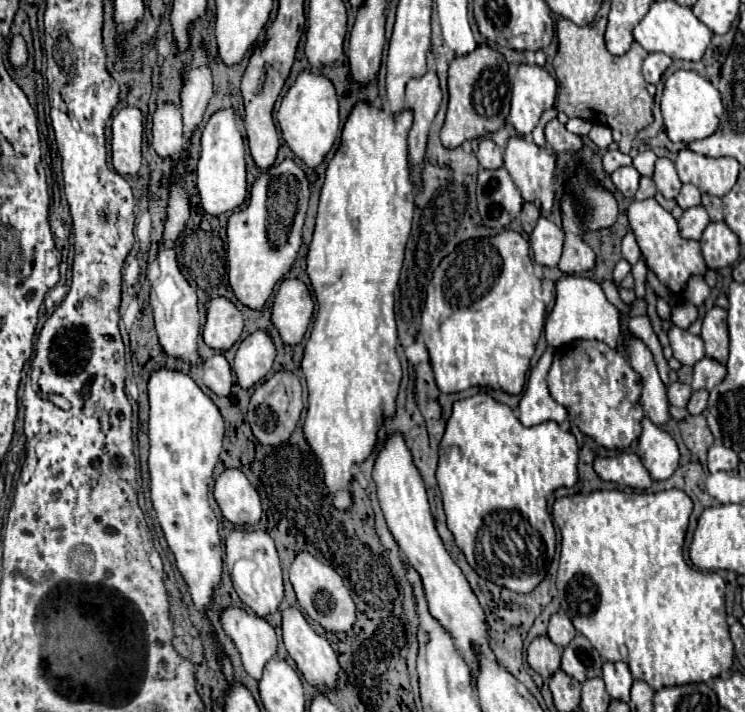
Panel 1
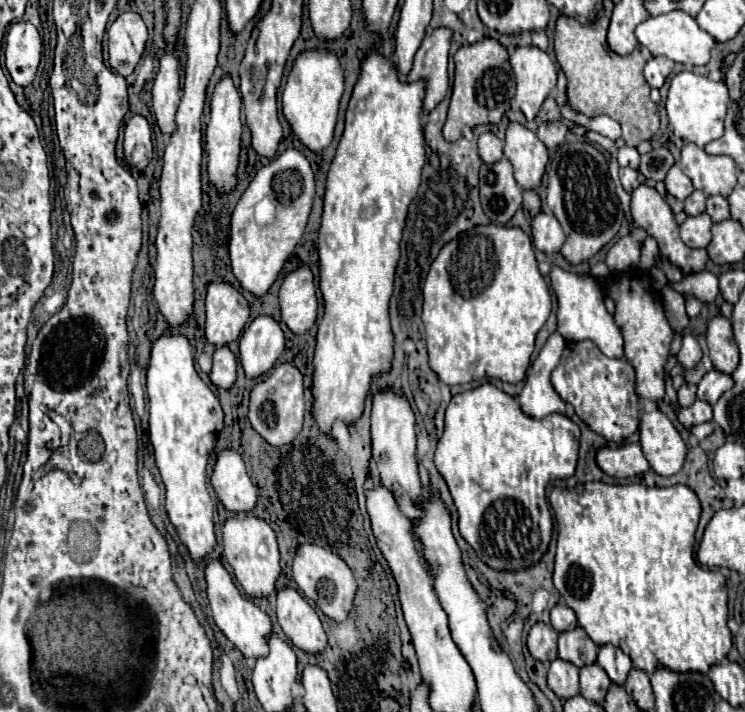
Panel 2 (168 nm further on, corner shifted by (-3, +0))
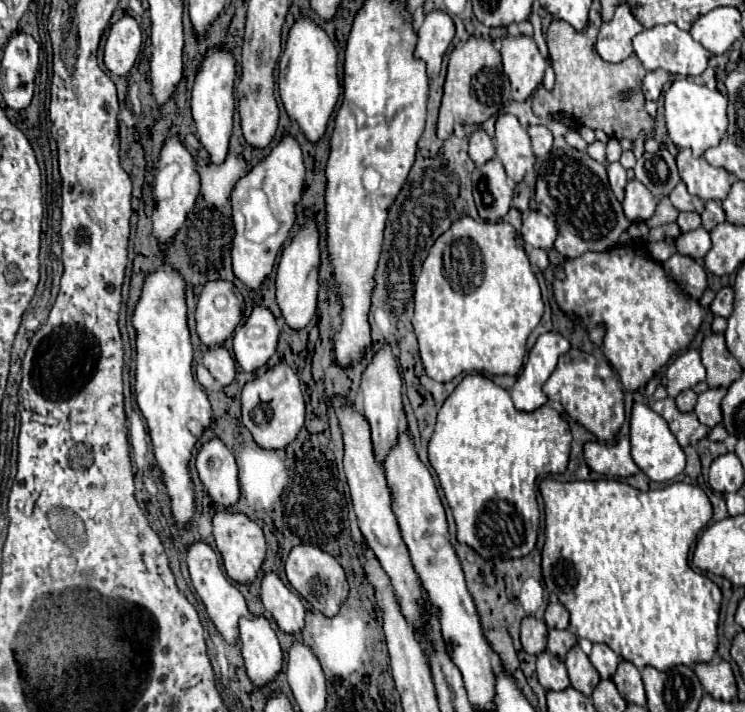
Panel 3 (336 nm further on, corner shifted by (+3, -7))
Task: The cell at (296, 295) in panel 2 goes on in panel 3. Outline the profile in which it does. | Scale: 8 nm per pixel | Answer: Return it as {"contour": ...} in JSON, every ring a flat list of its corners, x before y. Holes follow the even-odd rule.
{"contour":[[312,221,296,233,290,247,282,251,280,265,276,271,276,301,282,311,286,325,294,331,304,329,316,311,316,295,318,295,318,261,320,261,320,247,318,247,318,231]]}

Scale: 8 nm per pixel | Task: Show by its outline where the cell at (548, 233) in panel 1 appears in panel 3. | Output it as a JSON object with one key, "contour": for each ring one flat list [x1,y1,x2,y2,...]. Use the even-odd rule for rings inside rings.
{"contour":[[530,211,522,223,522,239,538,249,552,249,556,241,556,225,542,213]]}

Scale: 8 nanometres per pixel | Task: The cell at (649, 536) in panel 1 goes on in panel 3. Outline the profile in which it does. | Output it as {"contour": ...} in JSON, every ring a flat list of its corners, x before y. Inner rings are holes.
{"contour":[[542,479,540,481,540,493,544,499,544,511,546,511,546,543,542,553,542,575,546,589,552,591,558,601,568,609,570,613,570,625,576,629,576,637,584,637,592,643,606,643,614,653,618,653,622,659,636,665,640,671,646,665,652,665,660,671,672,669,676,665,696,665,696,663,710,663,716,649,718,649,718,613,722,602,722,593,716,583,712,583,708,577,696,573,688,565,688,551,692,541,698,537,698,531,710,521,712,517,712,505,706,497,706,493,688,483,672,483,664,489,656,491,638,491,626,483,620,481,570,481,560,483,554,479]]}

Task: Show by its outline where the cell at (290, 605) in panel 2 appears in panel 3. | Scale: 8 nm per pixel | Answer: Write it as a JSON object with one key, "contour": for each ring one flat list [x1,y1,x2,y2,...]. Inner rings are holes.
{"contour":[[266,573,262,579,262,591,260,591,262,603,266,611,272,613,276,625,280,631,288,635,302,633,304,629,304,617,306,609,296,593,286,589,286,585,278,579,276,573]]}

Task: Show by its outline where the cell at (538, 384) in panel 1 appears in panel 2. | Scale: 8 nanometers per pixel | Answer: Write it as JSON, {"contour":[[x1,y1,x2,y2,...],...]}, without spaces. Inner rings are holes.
{"contour":[[558,332,550,334,544,348,536,356,536,360,530,364,526,372,524,388,518,394,520,408,528,416,544,418,554,412,564,414,564,402,550,384,550,374,556,368,556,364,560,362,560,354,564,346,566,346,566,340]]}

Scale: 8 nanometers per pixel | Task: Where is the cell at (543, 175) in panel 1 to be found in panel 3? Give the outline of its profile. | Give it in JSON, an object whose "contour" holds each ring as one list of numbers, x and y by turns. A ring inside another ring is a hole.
{"contour":[[500,115,496,121,496,157,502,161,506,175,520,183,534,167,534,151,526,129,520,127,514,115]]}

